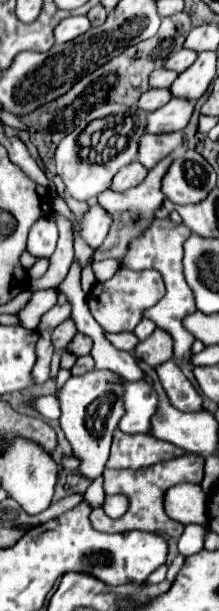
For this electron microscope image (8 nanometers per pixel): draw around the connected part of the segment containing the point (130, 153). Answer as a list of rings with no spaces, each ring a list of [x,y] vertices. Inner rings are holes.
[[[106,104],[106,116],[110,116],[110,114],[134,114],[134,116],[136,116],[136,124],[134,124],[134,134],[128,138],[128,146],[126,146],[114,160],[110,160],[108,164],[98,166],[98,164],[90,164],[90,162],[86,162],[86,160],[80,160],[76,138],[78,138],[78,134],[82,132],[84,122],[82,122],[80,126],[76,126],[70,134],[66,134],[66,136],[60,140],[58,148],[56,148],[56,156],[54,156],[56,174],[58,174],[58,176],[62,178],[62,182],[66,184],[66,192],[68,192],[72,198],[76,198],[76,200],[90,200],[90,198],[102,194],[104,190],[108,190],[108,186],[110,186],[114,174],[116,174],[122,166],[130,164],[130,162],[136,158],[136,154],[138,154],[138,138],[144,134],[144,126],[146,126],[146,116],[148,116],[148,114],[142,112],[142,110],[138,110],[138,108],[128,108],[128,106],[120,106],[120,104]]]

